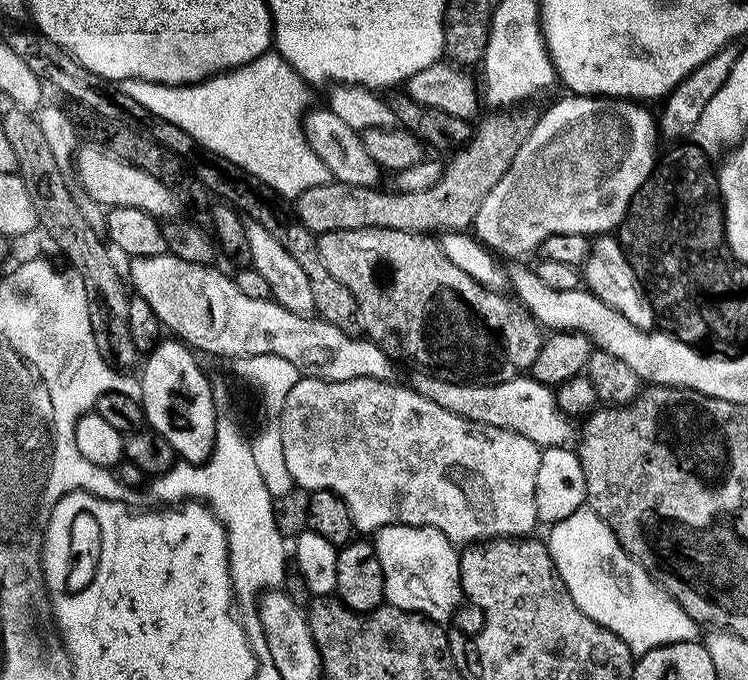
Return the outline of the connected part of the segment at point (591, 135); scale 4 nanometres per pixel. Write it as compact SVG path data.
M575 94L565 95L565 100L560 100L557 104L552 105L533 126L529 134L522 139L522 144L516 152L512 163L508 166L508 170L494 188L486 194L486 198L482 200L480 209L472 225L473 233L476 238L486 248L493 253L505 252L508 256L520 256L516 258L524 258L527 252L535 253L539 249L540 244L548 237L554 237L562 233L578 233L585 236L597 236L615 231L625 218L625 212L629 208L629 202L634 194L642 186L642 178L645 172L650 168L650 159L654 157L658 140L658 124L654 116L647 112L645 105L640 102L629 102L626 100L618 100L606 96L577 96Z

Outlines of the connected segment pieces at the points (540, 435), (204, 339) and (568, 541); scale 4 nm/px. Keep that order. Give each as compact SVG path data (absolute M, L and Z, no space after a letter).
M420 370L410 381L411 387L418 394L430 398L430 402L438 402L438 406L462 418L522 434L543 449L567 447L575 439L576 428L572 426L573 421L557 406L555 391L531 375L521 374L513 379L495 382L461 382L456 378L443 380L442 377L431 376L428 372L431 371Z
M162 255L150 258L135 257L126 270L127 279L135 295L141 296L154 310L165 329L173 337L179 338L193 350L201 348L204 352L213 352L216 356L234 356L233 358L258 355L278 355L296 366L305 377L326 382L346 382L354 378L374 378L382 382L397 379L396 368L392 360L380 349L381 345L371 338L354 340L345 329L328 324L319 318L305 318L286 310L271 298L263 300L260 296L251 296L251 291L244 291L236 284L231 275L219 272L216 266L182 262L177 256Z
M587 506L574 510L570 518L551 525L549 536L546 536L548 553L552 555L554 566L578 610L604 628L608 628L622 642L626 642L633 653L643 654L663 644L677 644L683 640L696 640L698 625L682 610L679 599L669 589L653 580L652 575L640 565L630 553L618 542L605 520Z

